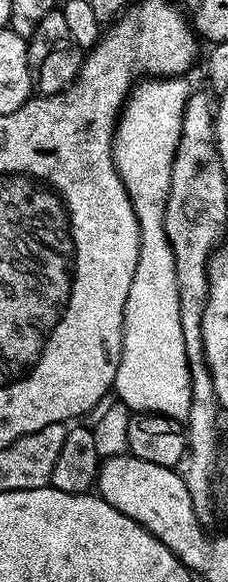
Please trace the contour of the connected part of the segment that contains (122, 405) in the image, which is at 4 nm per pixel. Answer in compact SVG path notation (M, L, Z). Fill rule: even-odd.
M152 76L147 80L137 81L132 87L131 97L124 103L124 108L120 112L116 133L112 135L112 159L118 176L126 188L130 204L134 208L134 216L138 220L140 247L138 268L134 268L134 280L130 284L130 296L126 296L124 309L124 339L114 387L115 397L119 400L116 400L99 423L90 429L93 446L91 449L95 457L100 460L113 458L127 451L126 428L130 411L161 414L177 420L187 419L190 412L192 389L190 368L186 360L186 340L182 340L182 316L178 312L178 276L174 272L174 252L170 248L170 240L166 238L166 202L170 196L172 161L182 132L184 105L186 100L190 100L194 89L193 83L188 83L188 80L184 76L175 78Z

